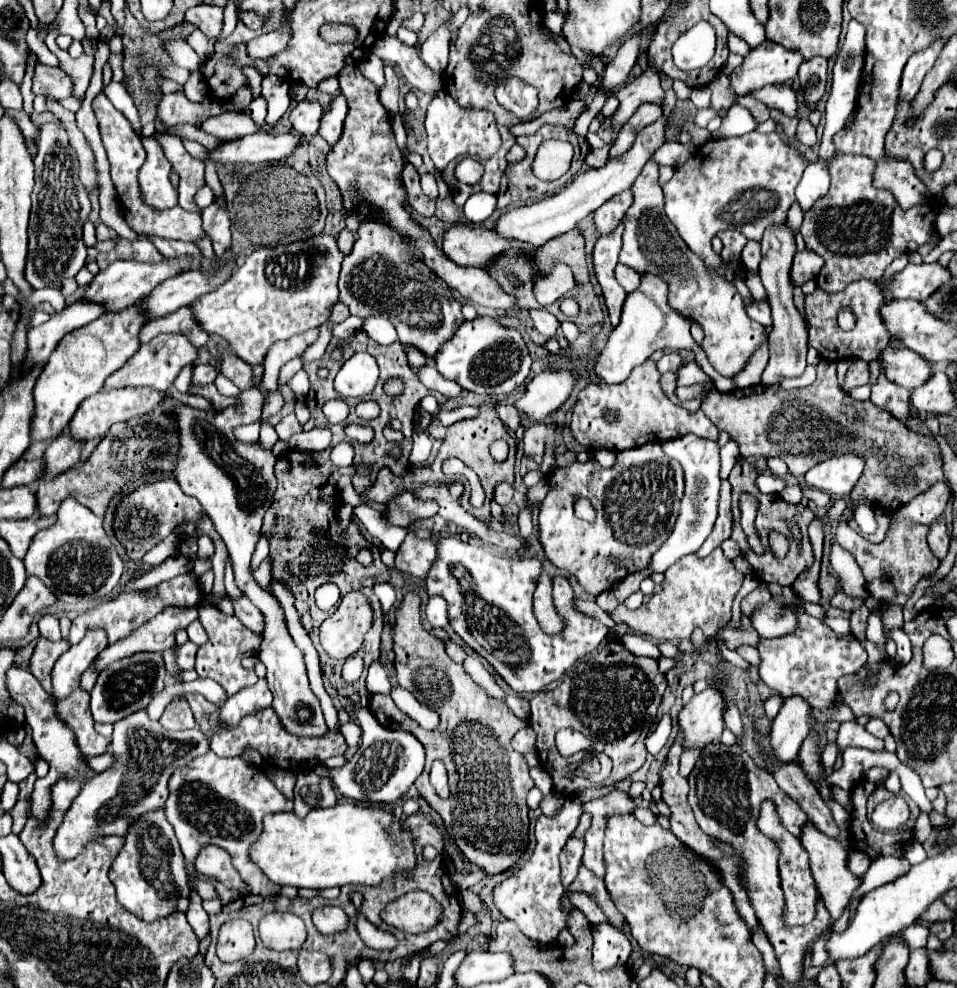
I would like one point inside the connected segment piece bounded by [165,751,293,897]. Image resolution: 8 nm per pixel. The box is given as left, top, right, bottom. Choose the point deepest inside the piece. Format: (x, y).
(221, 801)

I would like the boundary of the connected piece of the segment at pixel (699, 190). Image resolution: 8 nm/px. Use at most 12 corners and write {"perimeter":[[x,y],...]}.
{"perimeter":[[751,131],[711,139],[663,187],[665,213],[717,269],[731,223],[783,225],[807,165]]}

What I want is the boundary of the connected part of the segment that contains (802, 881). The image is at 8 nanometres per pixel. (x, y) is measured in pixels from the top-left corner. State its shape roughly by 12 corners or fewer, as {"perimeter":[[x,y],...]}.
{"perimeter":[[763,801],[757,829],[779,847],[785,925],[815,919],[809,855]]}

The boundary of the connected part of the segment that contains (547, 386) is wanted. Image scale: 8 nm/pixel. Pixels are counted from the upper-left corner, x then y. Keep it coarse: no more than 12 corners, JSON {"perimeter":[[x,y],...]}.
{"perimeter":[[539,373],[513,403],[521,421],[537,423],[567,401],[577,375]]}

